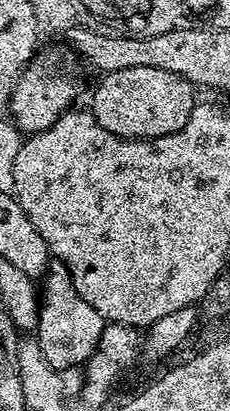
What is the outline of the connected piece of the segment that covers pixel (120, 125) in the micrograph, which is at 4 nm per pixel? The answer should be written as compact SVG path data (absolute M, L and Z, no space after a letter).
M122 67L122 71L103 74L99 80L92 93L90 112L94 119L98 119L98 123L102 123L102 127L106 127L106 131L119 137L131 137L133 141L145 141L148 137L161 137L182 131L182 127L186 127L186 119L190 119L190 111L194 111L198 104L198 97L192 94L192 82L158 67Z

